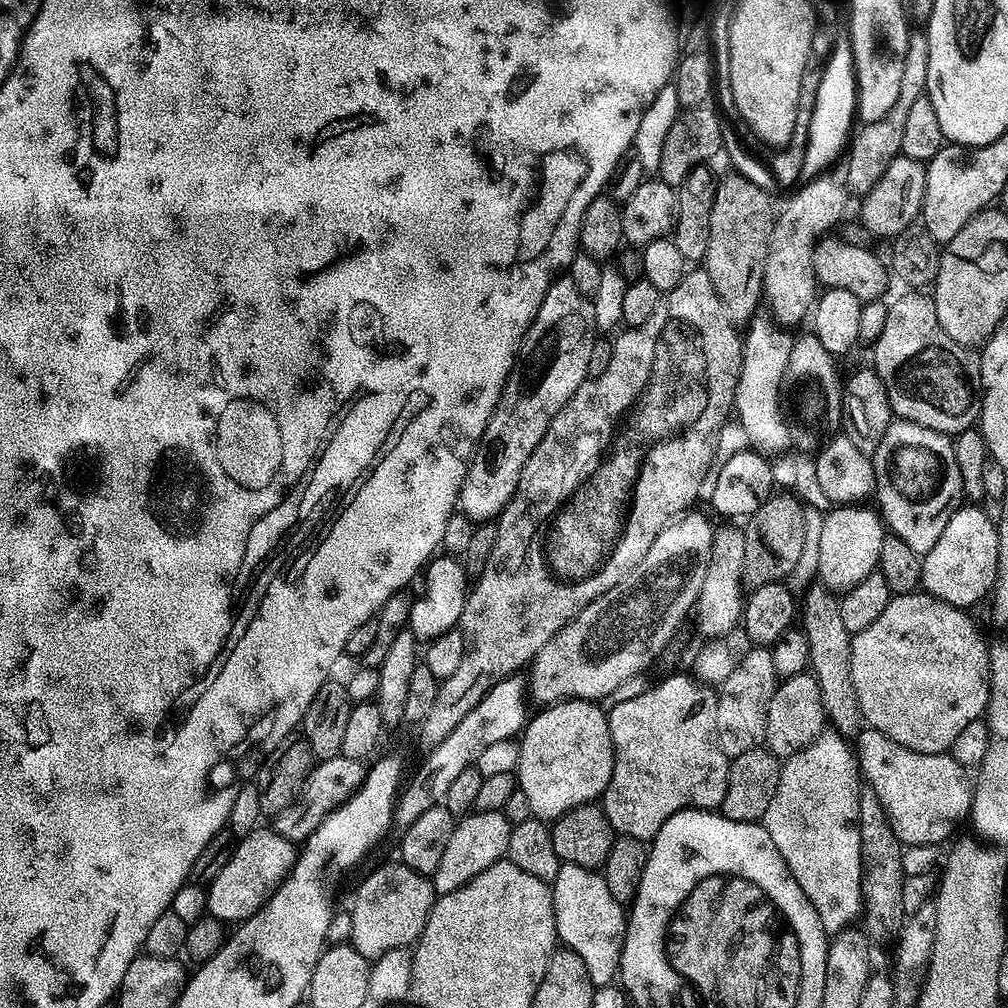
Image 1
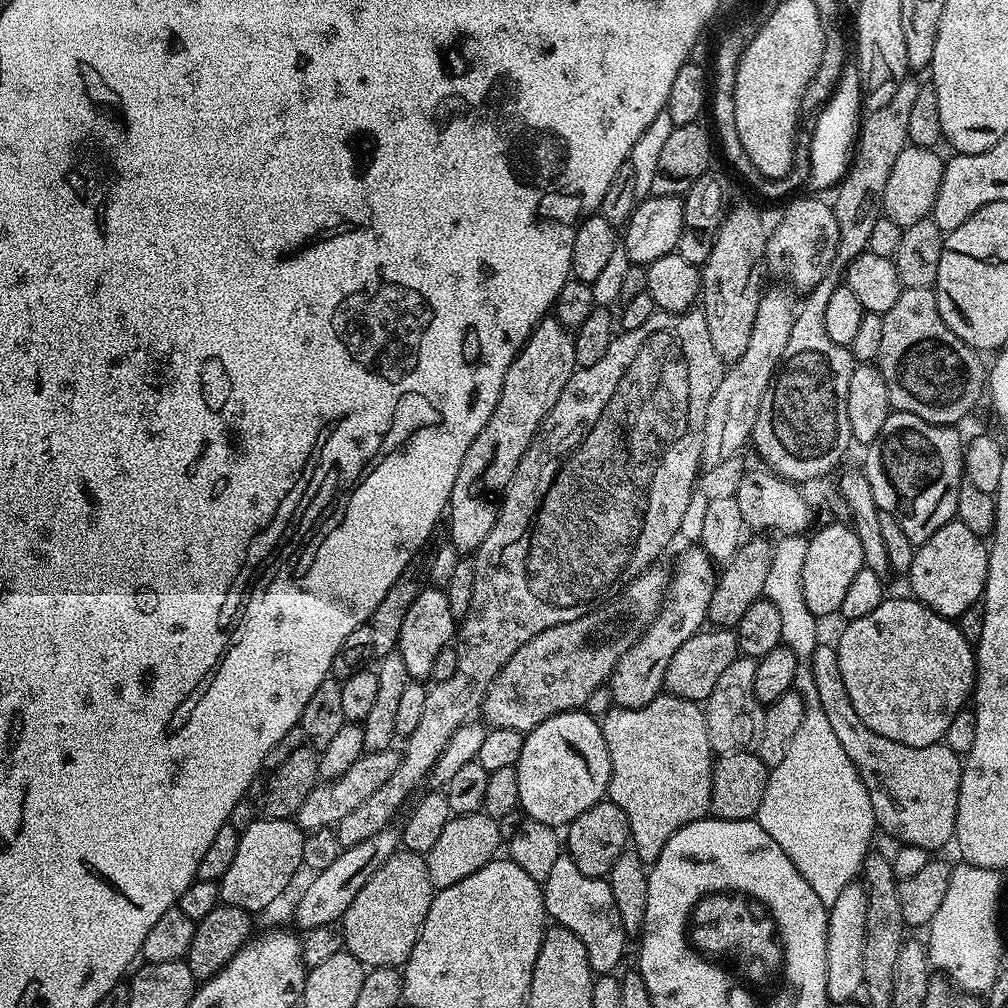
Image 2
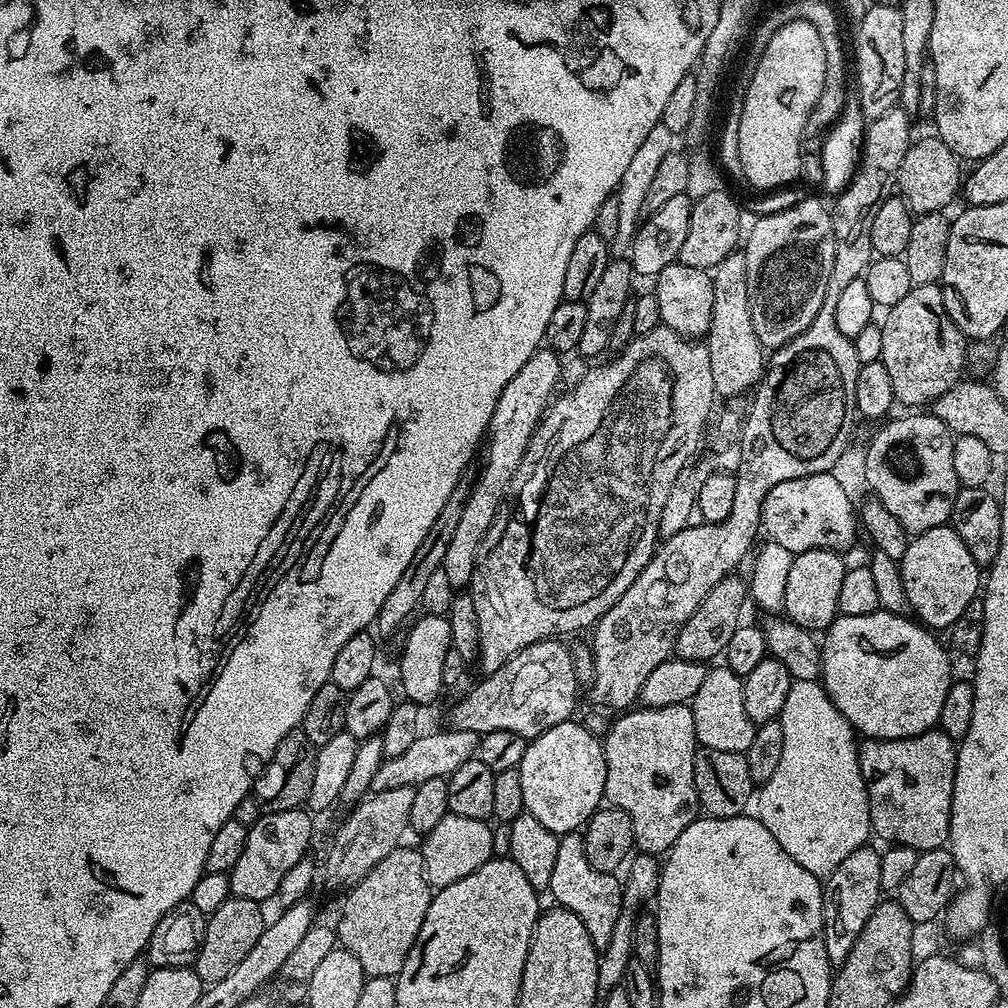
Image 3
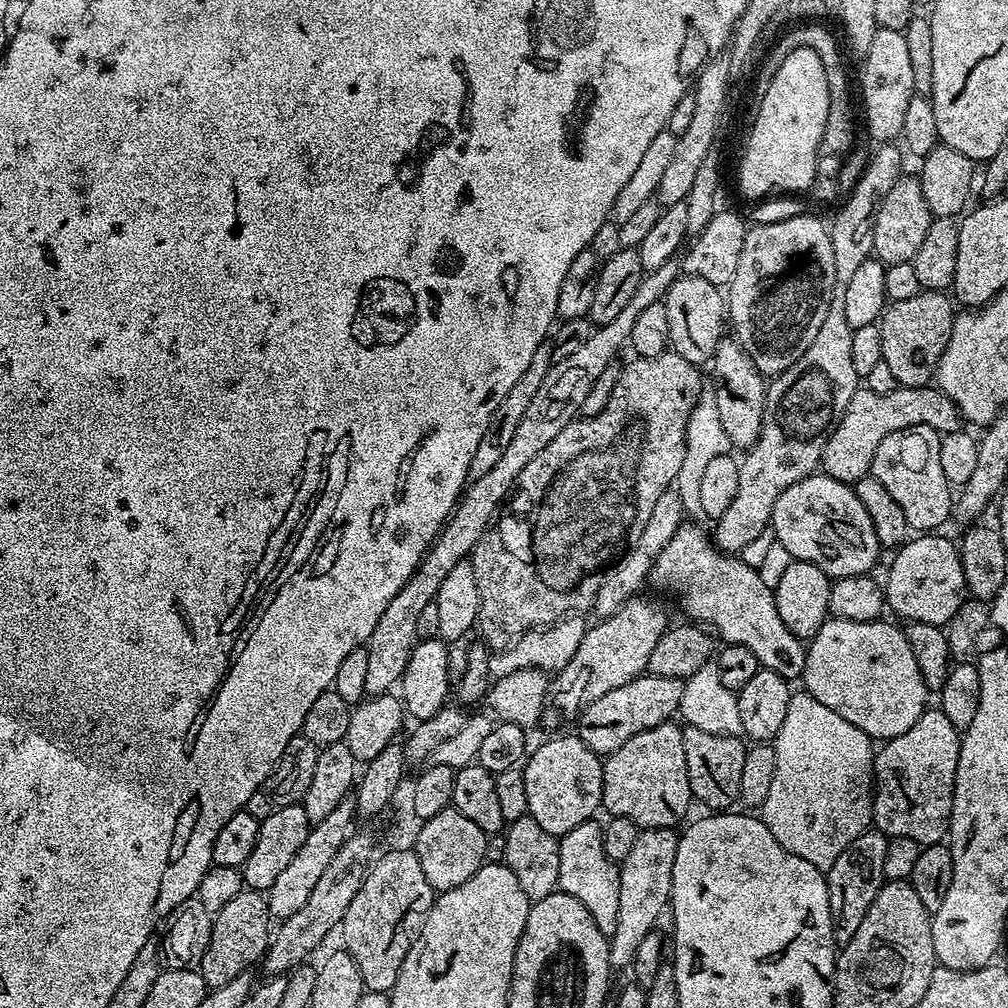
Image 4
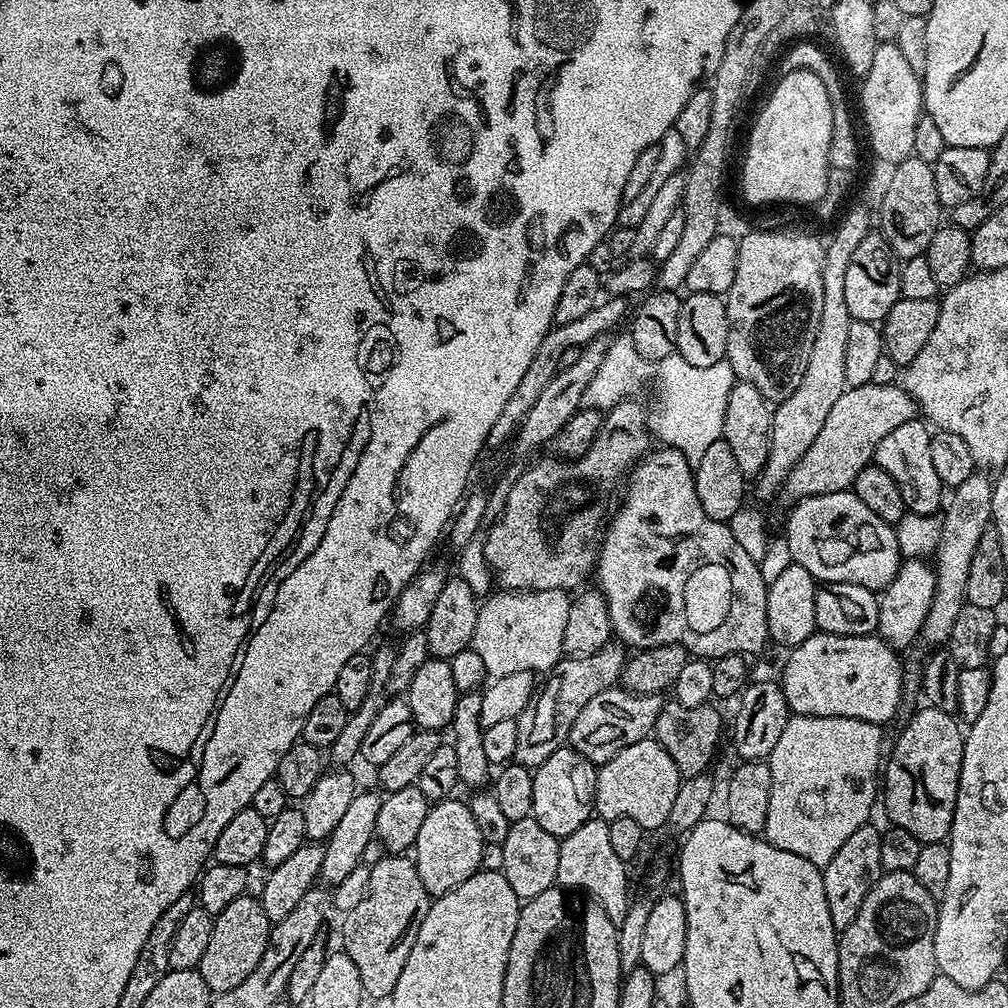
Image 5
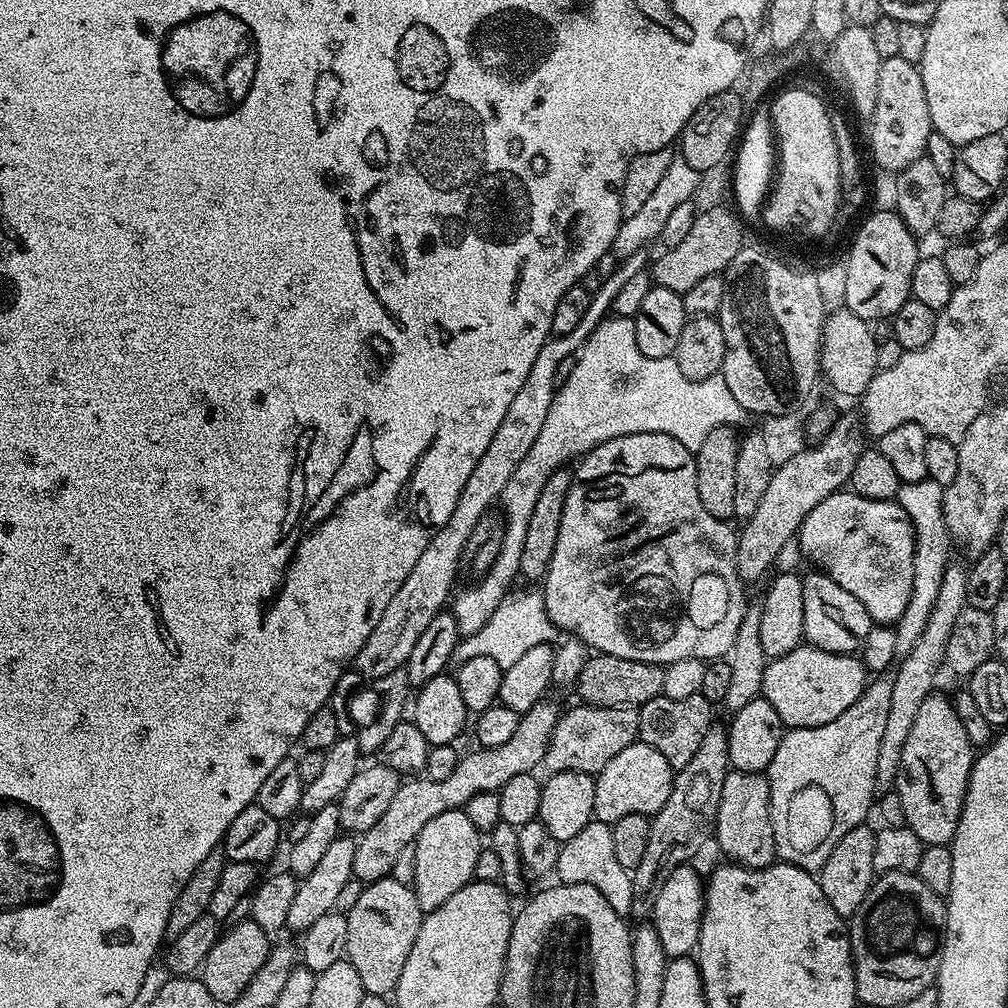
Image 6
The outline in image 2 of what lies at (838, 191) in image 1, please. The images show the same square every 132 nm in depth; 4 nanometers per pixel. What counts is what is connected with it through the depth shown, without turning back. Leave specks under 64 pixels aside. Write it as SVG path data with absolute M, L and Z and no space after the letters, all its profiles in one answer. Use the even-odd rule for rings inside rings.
M772 288L763 293L758 302L758 314L754 318L754 330L750 330L750 343L746 354L736 360L725 371L714 398L706 410L706 426L702 438L700 463L705 469L720 468L727 460L732 460L752 438L752 431L762 406L762 398L772 387L772 376L776 373L782 350L790 342L790 330L796 321L798 300L784 288Z

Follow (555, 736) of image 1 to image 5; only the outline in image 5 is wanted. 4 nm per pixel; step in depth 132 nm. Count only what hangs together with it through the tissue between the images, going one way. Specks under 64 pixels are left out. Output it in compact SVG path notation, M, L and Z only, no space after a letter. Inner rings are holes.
M571 746L554 750L546 762L539 764L532 773L534 778L534 806L532 817L550 834L563 838L574 834L582 822L593 819L596 802L597 765L591 764Z

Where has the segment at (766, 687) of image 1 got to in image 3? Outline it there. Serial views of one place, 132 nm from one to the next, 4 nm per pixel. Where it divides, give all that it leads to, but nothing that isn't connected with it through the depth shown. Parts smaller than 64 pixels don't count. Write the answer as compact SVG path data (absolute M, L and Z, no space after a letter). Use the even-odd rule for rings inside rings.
M726 666L715 667L709 667L702 686L698 686L698 694L694 694L690 702L694 714L696 743L700 748L710 750L747 753L750 742L754 742L757 725L752 723L750 714L746 714L743 679Z

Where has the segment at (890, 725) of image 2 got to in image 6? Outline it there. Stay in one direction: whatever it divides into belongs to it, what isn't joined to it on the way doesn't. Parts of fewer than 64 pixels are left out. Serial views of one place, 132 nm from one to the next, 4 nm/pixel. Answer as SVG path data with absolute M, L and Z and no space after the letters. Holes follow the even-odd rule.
M804 642L790 650L790 654L767 661L760 691L763 699L778 710L778 718L782 718L785 729L813 728L826 726L826 722L834 722L838 714L846 714L869 683L870 673L859 655L813 648Z

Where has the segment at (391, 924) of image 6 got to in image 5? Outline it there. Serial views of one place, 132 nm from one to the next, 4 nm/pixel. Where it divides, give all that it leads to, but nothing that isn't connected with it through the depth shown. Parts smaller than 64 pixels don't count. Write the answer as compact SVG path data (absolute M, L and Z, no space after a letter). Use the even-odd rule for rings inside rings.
M384 854L381 857L368 872L368 893L349 910L348 917L344 920L342 950L354 961L354 966L358 966L358 975L362 978L362 990L369 1001L387 1001L394 986L398 986L402 966L406 966L406 958L410 958L418 926L422 926L422 918L426 918L430 903L426 886L422 886L422 878L418 878L416 865L407 855Z

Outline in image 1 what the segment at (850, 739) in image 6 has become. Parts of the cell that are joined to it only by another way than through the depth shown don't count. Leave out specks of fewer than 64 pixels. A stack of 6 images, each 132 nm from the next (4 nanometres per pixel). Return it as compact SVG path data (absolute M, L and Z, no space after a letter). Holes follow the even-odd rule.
M824 730L819 736L815 736L806 747L783 761L780 777L778 778L778 790L774 790L774 798L770 798L770 806L766 810L762 821L764 829L770 834L770 838L774 842L774 846L778 846L778 854L782 854L790 874L794 874L794 878L798 882L798 886L802 886L806 898L810 898L814 910L818 910L818 918L822 922L825 932L829 934L843 931L853 921L851 919L854 916L859 917L862 912L860 897L862 858L859 854L859 790L861 785L860 766L856 762L856 757L849 741L835 730Z

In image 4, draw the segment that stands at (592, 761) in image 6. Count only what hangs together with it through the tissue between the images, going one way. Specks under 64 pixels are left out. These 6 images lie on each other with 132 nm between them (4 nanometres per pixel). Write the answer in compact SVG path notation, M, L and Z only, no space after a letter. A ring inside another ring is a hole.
M651 674L635 676L626 682L626 686L618 686L618 690L602 694L602 698L590 702L590 706L584 708L578 717L581 742L597 756L607 757L630 742L634 734L642 734L642 730L669 723L679 713L683 689L684 681L678 678L656 677Z

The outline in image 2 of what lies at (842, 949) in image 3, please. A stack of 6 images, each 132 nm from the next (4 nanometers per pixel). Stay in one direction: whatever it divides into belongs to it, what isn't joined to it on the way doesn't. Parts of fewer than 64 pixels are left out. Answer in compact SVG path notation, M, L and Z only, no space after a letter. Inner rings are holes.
M853 882L834 898L828 908L826 934L826 994L833 1005L844 1004L856 991L864 987L863 946L866 942L868 889L863 883Z

